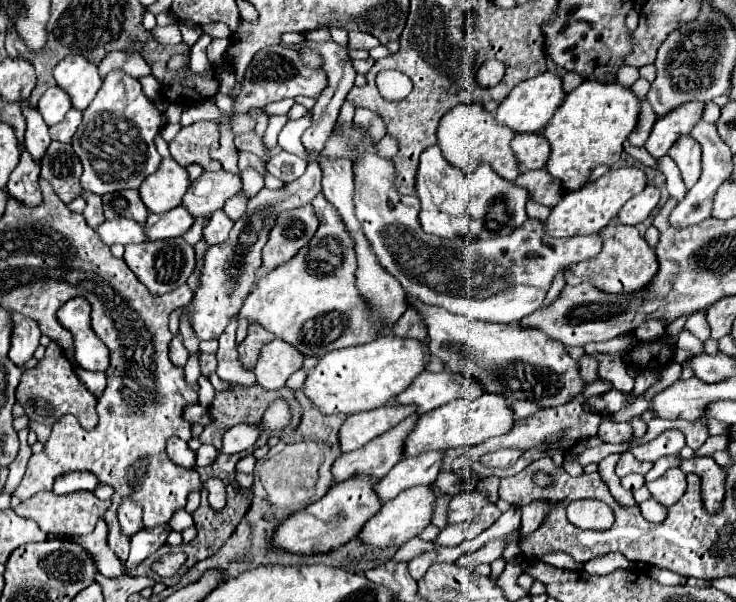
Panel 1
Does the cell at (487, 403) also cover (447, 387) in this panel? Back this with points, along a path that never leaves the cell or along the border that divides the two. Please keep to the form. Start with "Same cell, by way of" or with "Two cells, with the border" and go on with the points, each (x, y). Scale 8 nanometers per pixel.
Two cells, with the border (421, 415), (426, 415), (426, 412), (442, 407), (452, 400), (468, 399), (472, 401), (478, 399), (485, 391)

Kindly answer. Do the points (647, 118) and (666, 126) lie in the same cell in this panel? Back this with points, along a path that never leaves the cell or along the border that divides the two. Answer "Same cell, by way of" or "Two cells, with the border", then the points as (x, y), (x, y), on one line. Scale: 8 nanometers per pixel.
Two cells, with the border (645, 147), (646, 140), (650, 137), (652, 128), (658, 118)

